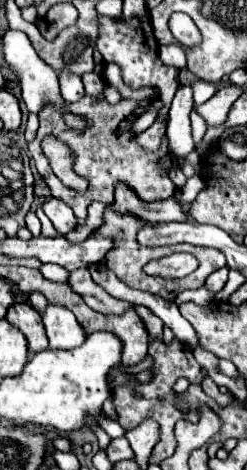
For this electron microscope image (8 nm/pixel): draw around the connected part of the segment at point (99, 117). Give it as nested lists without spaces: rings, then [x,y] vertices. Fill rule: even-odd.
[[[83,96],[79,102],[75,104],[67,104],[67,108],[71,112],[79,112],[81,116],[89,116],[89,120],[93,120],[93,128],[87,128],[85,132],[69,132],[69,128],[65,128],[65,122],[61,120],[61,112],[57,112],[55,108],[43,108],[39,114],[39,130],[37,130],[37,138],[33,142],[29,142],[29,152],[35,160],[37,172],[43,176],[43,180],[47,182],[51,196],[63,200],[77,216],[77,220],[85,222],[87,218],[87,206],[91,200],[99,200],[103,204],[113,202],[113,184],[117,180],[129,184],[143,200],[161,200],[161,198],[169,198],[175,192],[175,184],[169,180],[167,172],[157,170],[157,160],[163,158],[169,150],[167,150],[167,142],[163,140],[161,150],[159,152],[145,152],[141,150],[135,142],[133,142],[133,132],[131,132],[131,122],[135,118],[135,108],[137,106],[147,106],[149,100],[145,102],[133,102],[133,100],[121,100],[117,106],[109,106],[105,100],[101,100],[99,104],[93,104],[93,100],[89,96]],[[45,136],[55,136],[59,142],[67,144],[71,148],[71,152],[75,154],[75,172],[79,176],[83,176],[89,182],[89,188],[85,194],[79,194],[75,190],[69,190],[51,170],[47,156],[41,150],[41,142]]]

